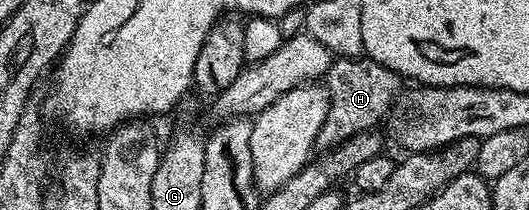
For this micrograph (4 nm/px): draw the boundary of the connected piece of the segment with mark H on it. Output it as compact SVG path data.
M368 57L334 58L329 72L323 76L323 83L329 93L329 108L317 134L317 147L321 149L337 147L353 135L374 130L377 122L381 118L382 122L390 114L395 100L403 91L400 75Z

